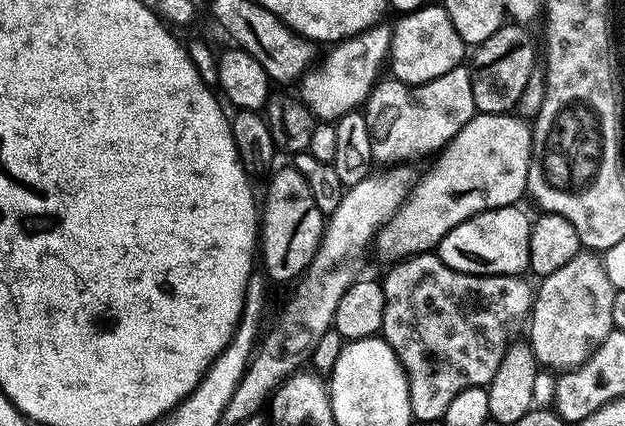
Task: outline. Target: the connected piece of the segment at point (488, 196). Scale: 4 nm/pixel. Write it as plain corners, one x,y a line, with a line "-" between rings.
476,113
470,118
468,125
464,125
464,129
460,129
460,133
452,137
452,141
437,154
435,159
438,160
427,171
426,176
423,179
421,176
415,182
409,198
382,229
380,243
386,246
388,254
409,257
433,252
440,240
456,225
488,209
515,206
519,202
518,198
527,194
526,182
534,132
525,118
515,118
508,120
507,123
498,123
500,119
497,115

